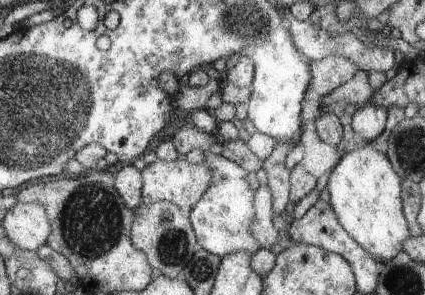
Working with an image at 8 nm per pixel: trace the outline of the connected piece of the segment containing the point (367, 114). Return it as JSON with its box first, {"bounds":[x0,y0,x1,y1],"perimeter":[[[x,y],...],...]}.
{"bounds":[352,102,388,143],"perimeter":[[[368,102],[353,114],[352,128],[363,139],[367,139],[371,143],[378,135],[383,133],[387,121],[387,112],[388,110],[385,107]]]}

